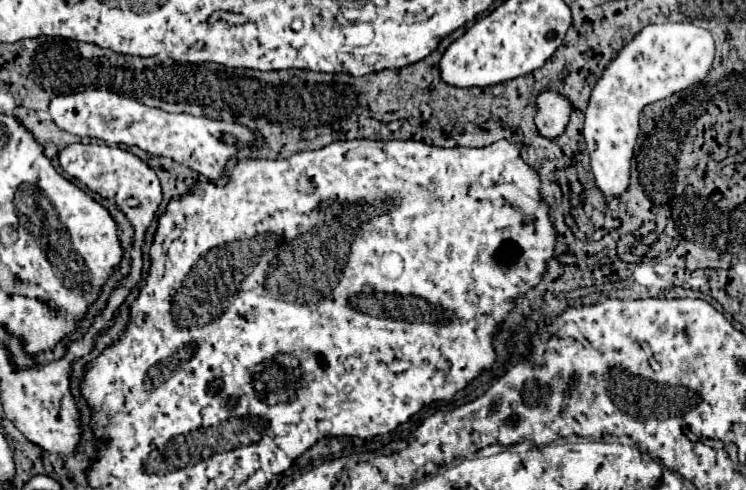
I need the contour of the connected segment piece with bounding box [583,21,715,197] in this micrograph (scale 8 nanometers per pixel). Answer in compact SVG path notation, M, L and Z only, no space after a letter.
M667 21L661 25L645 25L601 71L587 105L583 135L595 185L607 197L621 195L629 185L629 161L639 133L639 115L643 107L703 81L713 63L713 55L715 45L707 29L701 29L691 21Z

